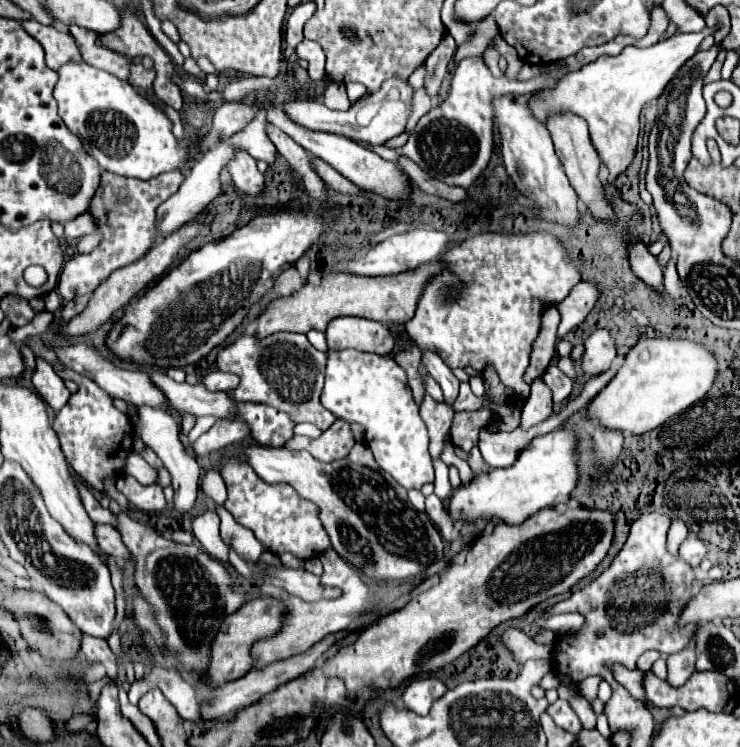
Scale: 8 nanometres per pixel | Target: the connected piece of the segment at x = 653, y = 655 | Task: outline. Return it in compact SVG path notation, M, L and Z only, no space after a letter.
M646 651L646 653L642 653L640 659L638 659L638 669L640 669L642 673L648 673L658 657L660 657L658 651Z

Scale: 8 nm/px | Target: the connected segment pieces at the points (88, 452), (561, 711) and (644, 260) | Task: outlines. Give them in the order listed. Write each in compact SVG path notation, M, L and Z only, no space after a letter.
M56 361L52 367L62 379L70 379L78 385L78 391L54 419L54 431L60 439L62 453L68 465L86 481L88 487L102 491L104 477L122 473L124 459L132 449L132 423L120 409L114 407L112 397L98 383L84 375L76 375L76 371L66 367L62 361Z
M558 699L546 711L548 711L548 715L554 719L554 723L558 727L562 727L566 731L580 731L580 727L582 727L580 725L580 719L578 719L578 715L574 713L574 709L570 707L568 701Z
M632 243L628 247L628 257L632 271L636 277L640 277L644 283L654 287L658 293L662 293L662 267L658 263L658 257L652 255L642 243Z

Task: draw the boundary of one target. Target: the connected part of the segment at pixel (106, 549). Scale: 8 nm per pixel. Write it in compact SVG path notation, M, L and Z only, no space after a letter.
M96 523L96 543L98 543L98 549L106 555L114 555L116 559L126 559L130 557L128 555L128 549L124 547L122 539L120 539L120 533L112 527L112 525L102 525L102 523Z

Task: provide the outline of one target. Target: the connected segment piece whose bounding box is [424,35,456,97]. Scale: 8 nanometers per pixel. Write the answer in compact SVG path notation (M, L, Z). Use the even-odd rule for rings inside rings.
M444 35L444 39L440 41L440 45L430 53L430 57L426 59L426 89L428 93L434 97L440 89L440 83L446 75L446 67L448 67L448 61L454 57L454 51L456 51L456 43L452 39L452 35Z

